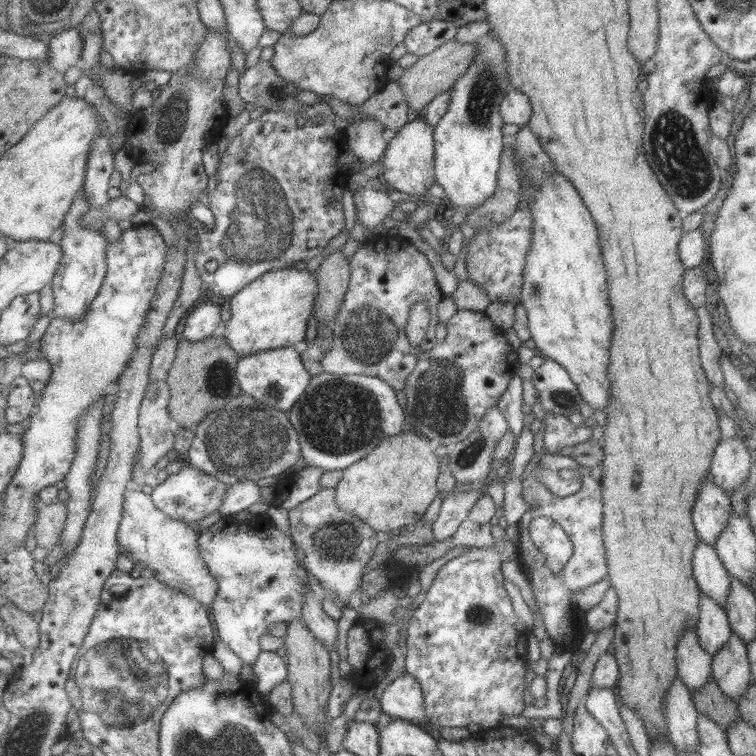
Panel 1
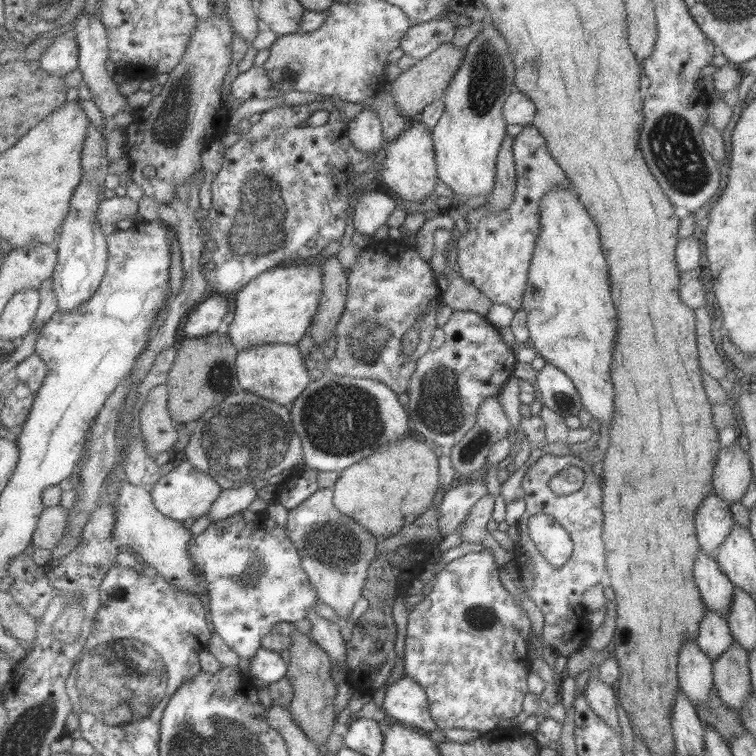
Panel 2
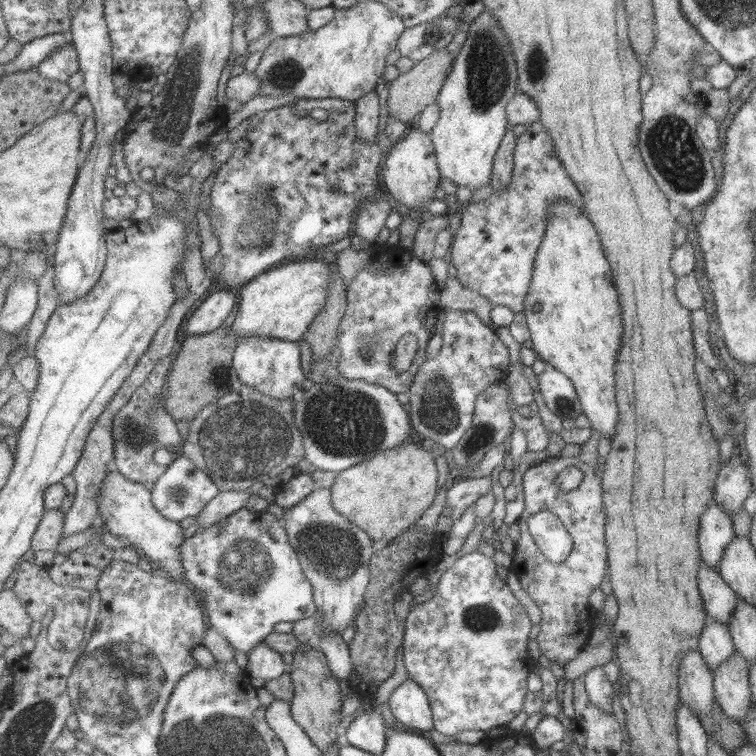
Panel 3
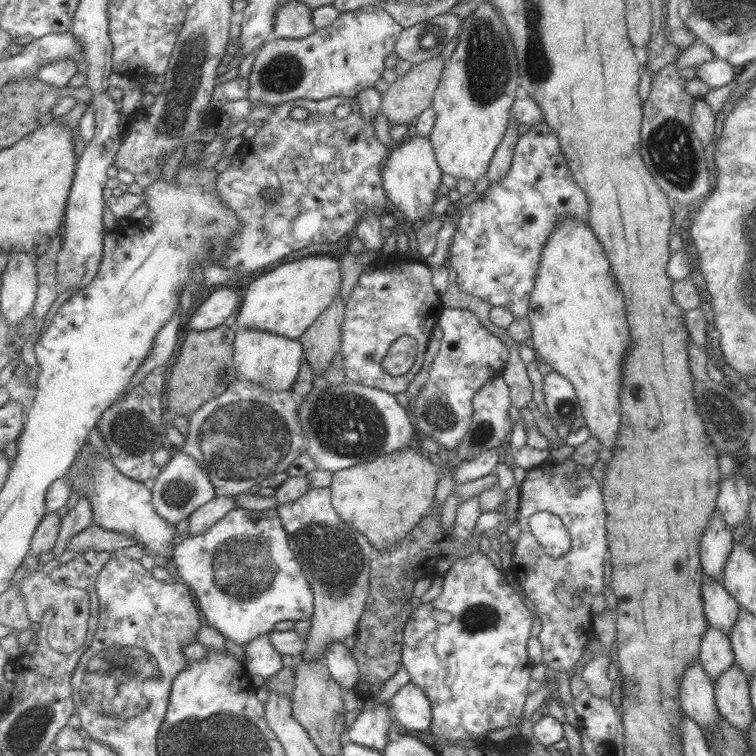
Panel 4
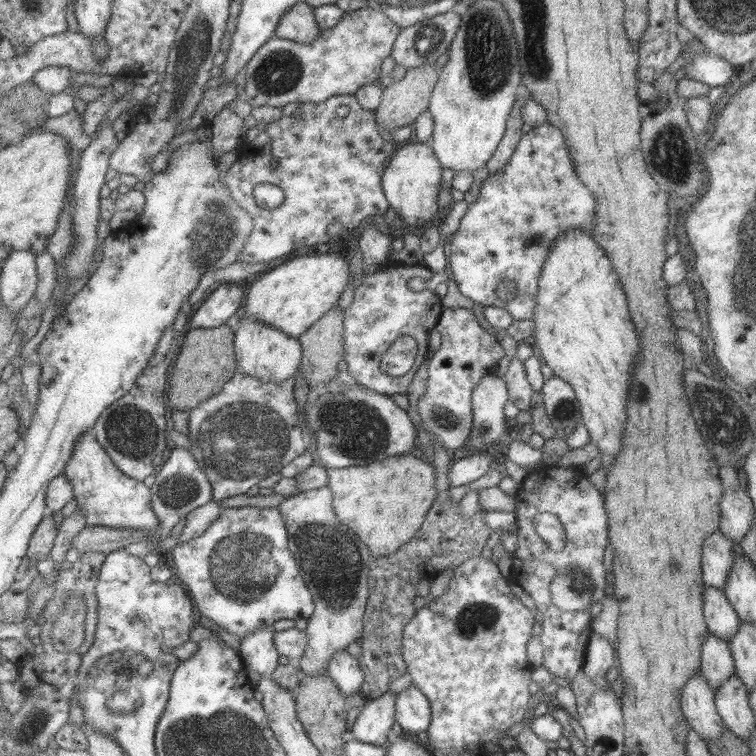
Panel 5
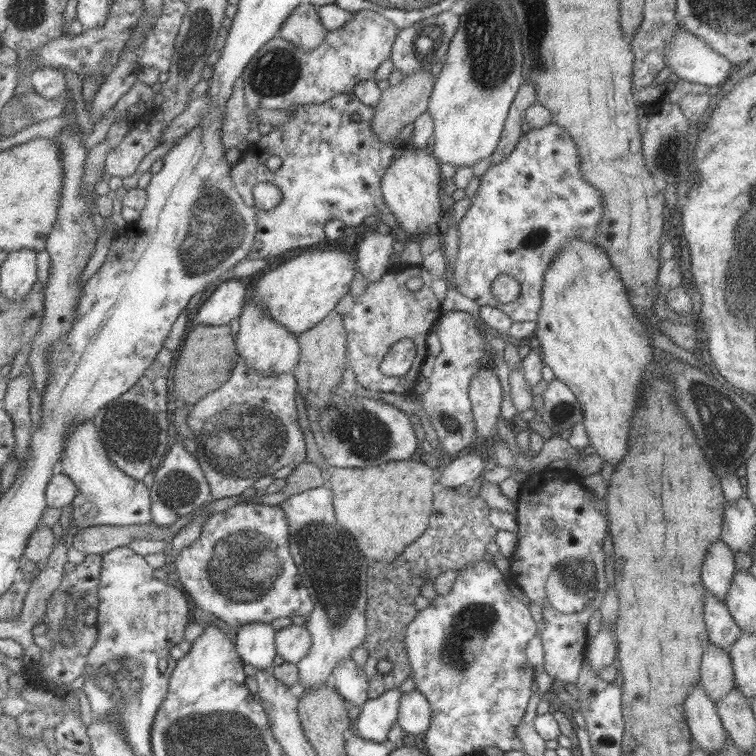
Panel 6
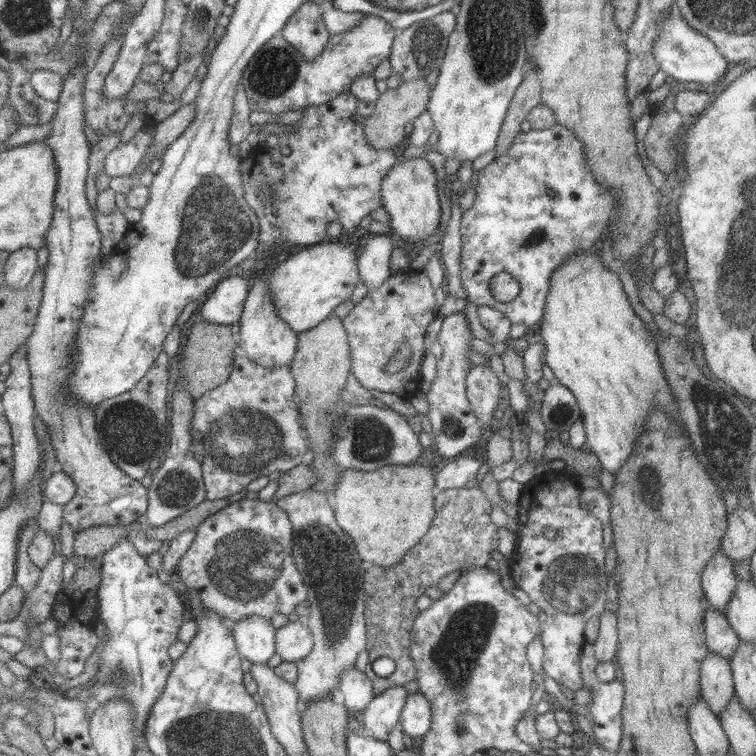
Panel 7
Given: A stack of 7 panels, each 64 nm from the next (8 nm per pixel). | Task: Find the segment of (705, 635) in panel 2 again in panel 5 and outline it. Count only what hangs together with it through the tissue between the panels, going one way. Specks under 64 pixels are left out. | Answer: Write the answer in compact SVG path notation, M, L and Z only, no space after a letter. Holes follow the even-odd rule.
M709 634L702 644L699 671L715 693L734 674L734 660L728 643Z

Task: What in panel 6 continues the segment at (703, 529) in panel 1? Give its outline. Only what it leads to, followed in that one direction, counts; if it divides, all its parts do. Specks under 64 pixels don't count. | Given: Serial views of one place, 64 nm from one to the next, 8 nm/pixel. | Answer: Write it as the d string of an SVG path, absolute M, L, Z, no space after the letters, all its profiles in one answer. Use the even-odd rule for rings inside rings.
M720 539L708 546L701 565L700 578L706 593L724 602L735 573L735 558Z

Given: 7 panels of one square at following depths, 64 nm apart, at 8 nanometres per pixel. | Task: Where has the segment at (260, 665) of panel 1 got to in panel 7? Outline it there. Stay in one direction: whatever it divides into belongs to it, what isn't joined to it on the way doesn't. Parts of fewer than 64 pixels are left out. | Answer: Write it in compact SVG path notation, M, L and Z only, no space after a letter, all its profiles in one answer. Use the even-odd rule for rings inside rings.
M253 615L232 623L238 649L252 664L266 663L278 654L278 628L272 619Z

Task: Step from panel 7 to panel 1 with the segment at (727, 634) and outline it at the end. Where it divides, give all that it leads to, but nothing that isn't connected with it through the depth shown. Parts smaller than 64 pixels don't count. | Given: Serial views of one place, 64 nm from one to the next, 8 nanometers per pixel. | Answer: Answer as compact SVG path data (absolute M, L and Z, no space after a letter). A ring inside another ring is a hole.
M698 541L692 556L692 573L697 589L717 606L724 608L732 576L724 570L710 544Z

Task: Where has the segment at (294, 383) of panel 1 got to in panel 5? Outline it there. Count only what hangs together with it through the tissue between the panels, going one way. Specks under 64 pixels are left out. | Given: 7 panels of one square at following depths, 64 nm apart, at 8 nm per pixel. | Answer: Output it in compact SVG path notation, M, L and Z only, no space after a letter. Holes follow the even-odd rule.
M253 318L241 320L236 329L235 346L239 369L253 378L263 380L263 382L283 384L291 376L295 376L303 364L304 351L298 338L293 338L279 328L269 326L261 320L253 320Z

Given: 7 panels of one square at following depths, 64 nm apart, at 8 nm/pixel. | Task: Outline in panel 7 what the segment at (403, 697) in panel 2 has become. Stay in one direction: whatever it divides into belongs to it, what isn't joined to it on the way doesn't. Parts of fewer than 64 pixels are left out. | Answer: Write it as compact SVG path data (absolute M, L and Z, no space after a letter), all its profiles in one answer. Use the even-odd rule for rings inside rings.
M418 691L408 694L398 727L407 738L424 736L430 730L432 714L430 701Z

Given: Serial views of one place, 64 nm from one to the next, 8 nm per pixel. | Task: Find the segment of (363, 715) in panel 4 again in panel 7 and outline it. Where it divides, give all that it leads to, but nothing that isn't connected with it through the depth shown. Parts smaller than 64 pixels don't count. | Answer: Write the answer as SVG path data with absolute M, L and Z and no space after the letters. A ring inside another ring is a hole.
M394 686L375 695L363 712L362 731L385 741L389 731L398 726L407 697L407 690L403 686Z

